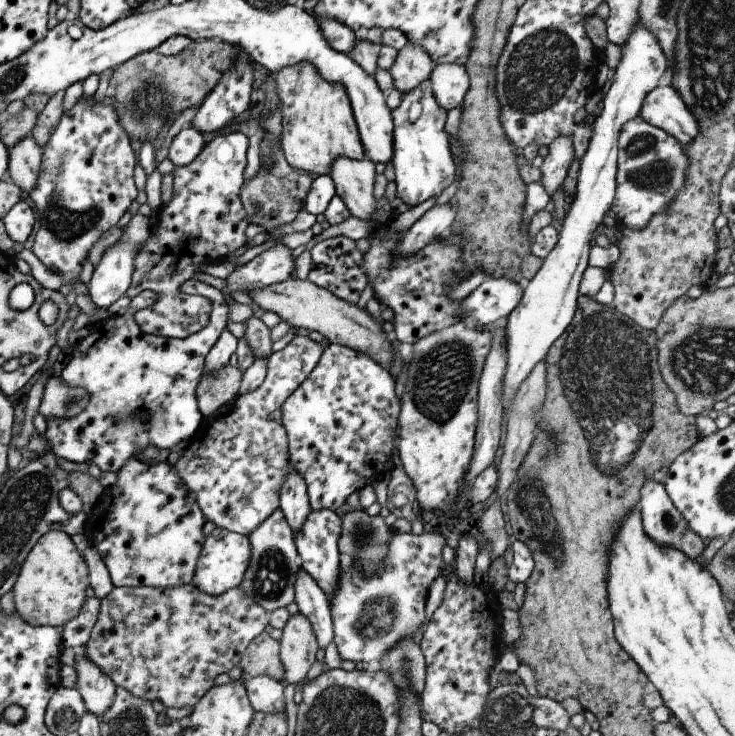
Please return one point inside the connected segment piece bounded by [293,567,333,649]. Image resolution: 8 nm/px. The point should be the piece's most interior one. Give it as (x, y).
(311, 602)

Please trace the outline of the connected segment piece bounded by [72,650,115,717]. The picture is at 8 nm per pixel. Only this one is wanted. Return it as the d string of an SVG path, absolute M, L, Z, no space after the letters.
M83 650L76 654L72 667L77 677L75 688L81 695L84 710L93 716L101 716L113 702L115 696L113 682L85 658Z

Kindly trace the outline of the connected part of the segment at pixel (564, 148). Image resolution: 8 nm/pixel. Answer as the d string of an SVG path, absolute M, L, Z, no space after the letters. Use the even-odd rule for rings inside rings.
M557 136L549 144L547 156L542 158L542 164L539 166L541 172L539 184L549 198L558 188L562 188L561 184L567 176L567 170L569 170L573 159L573 146L571 146L571 140L567 136Z

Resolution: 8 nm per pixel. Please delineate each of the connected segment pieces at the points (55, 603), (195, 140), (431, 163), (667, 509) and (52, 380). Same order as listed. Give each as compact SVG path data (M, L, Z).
M51 529L35 542L21 563L11 594L15 612L29 626L62 627L79 614L86 598L88 568L69 537Z
M193 127L182 128L176 134L167 148L167 158L174 166L185 166L201 152L205 142L201 133Z
M425 78L409 92L401 92L399 106L391 111L393 124L393 156L391 164L396 186L396 197L413 208L431 196L439 196L443 189L456 180L457 167L449 149L449 138L444 130L446 110L441 108L431 92L431 82Z
M647 479L640 487L636 506L645 536L655 544L678 547L679 538L688 528L684 516L669 500L663 484Z
M51 375L44 383L42 397L38 406L38 412L45 420L55 418L77 418L81 410L85 410L85 404L89 400L87 390L83 388L69 388L65 382L59 380L59 376Z

